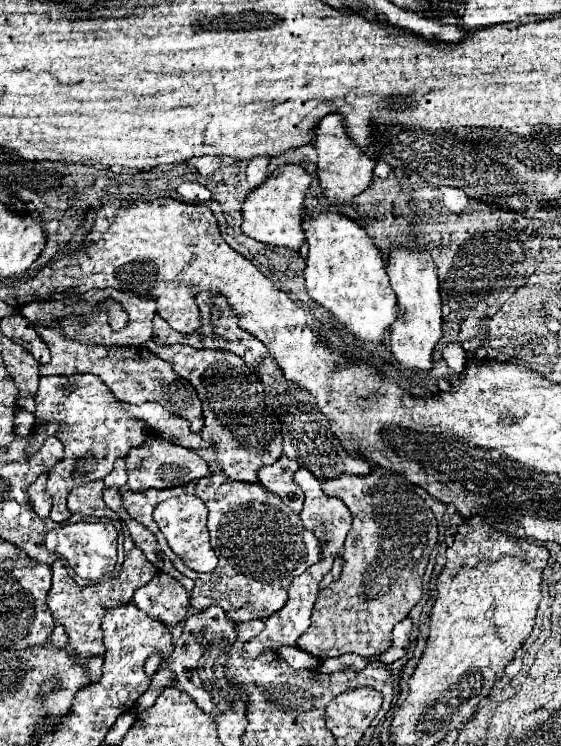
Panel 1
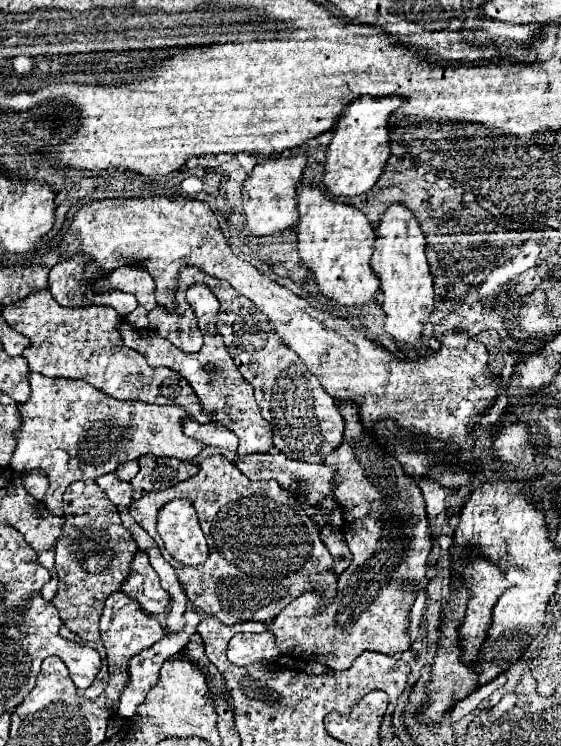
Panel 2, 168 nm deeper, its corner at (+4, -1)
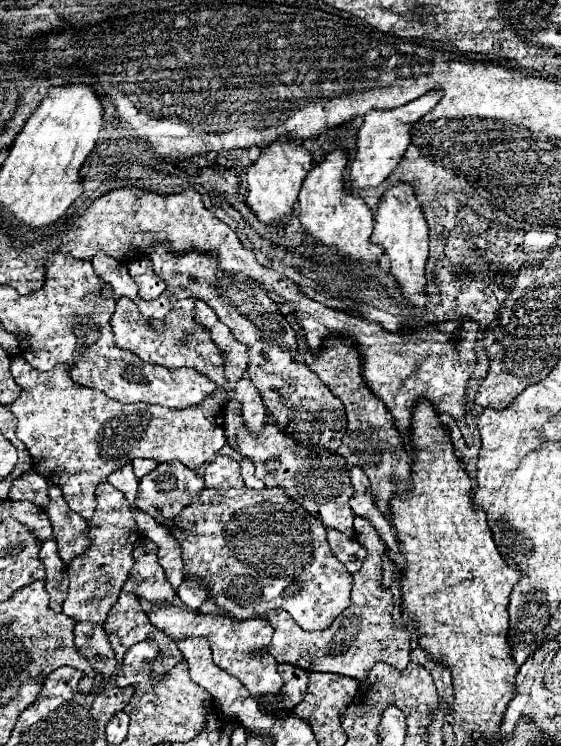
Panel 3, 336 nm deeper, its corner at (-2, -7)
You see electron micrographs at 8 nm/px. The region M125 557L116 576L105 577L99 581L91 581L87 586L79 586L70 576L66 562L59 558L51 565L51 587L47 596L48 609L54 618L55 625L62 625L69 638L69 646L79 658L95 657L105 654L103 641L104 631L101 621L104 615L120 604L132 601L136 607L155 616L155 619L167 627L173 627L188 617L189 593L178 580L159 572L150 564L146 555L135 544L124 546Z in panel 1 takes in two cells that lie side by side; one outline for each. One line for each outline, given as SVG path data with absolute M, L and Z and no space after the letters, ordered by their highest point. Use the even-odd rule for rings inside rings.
M135 544L124 546L125 557L122 566L116 576L105 577L99 581L91 581L87 586L79 586L70 576L66 562L59 558L51 565L51 587L47 596L48 609L54 618L55 625L62 625L69 638L69 646L74 649L79 658L95 657L105 654L103 641L104 631L101 621L104 615L120 604L126 604L132 600L132 595L138 588L153 580L157 575L154 565L150 564L146 555Z
M157 572L150 583L138 588L131 600L136 607L147 612L147 615L155 616L155 619L167 627L173 627L188 617L189 593L179 584L178 580Z

